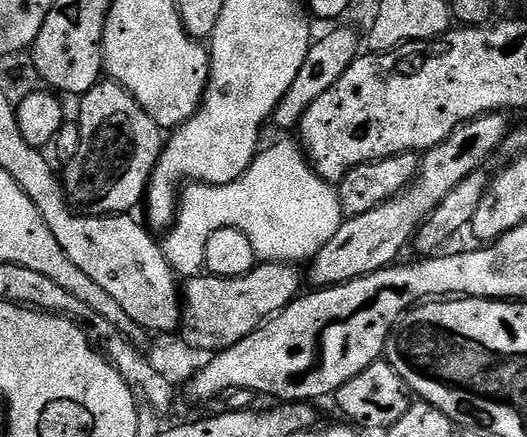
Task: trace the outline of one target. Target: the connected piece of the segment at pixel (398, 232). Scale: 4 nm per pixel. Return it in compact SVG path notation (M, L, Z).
M489 112L458 126L441 144L423 153L415 181L399 196L393 196L374 210L366 210L366 214L345 219L338 234L334 234L334 238L330 238L330 242L326 242L326 246L322 246L310 261L312 269L308 276L316 283L313 285L317 289L331 288L334 284L345 284L348 280L357 280L380 268L395 265L401 259L400 251L407 244L409 247L416 229L428 219L438 202L442 202L462 178L481 171L484 163L495 152L501 151L510 131L506 117L504 112Z

